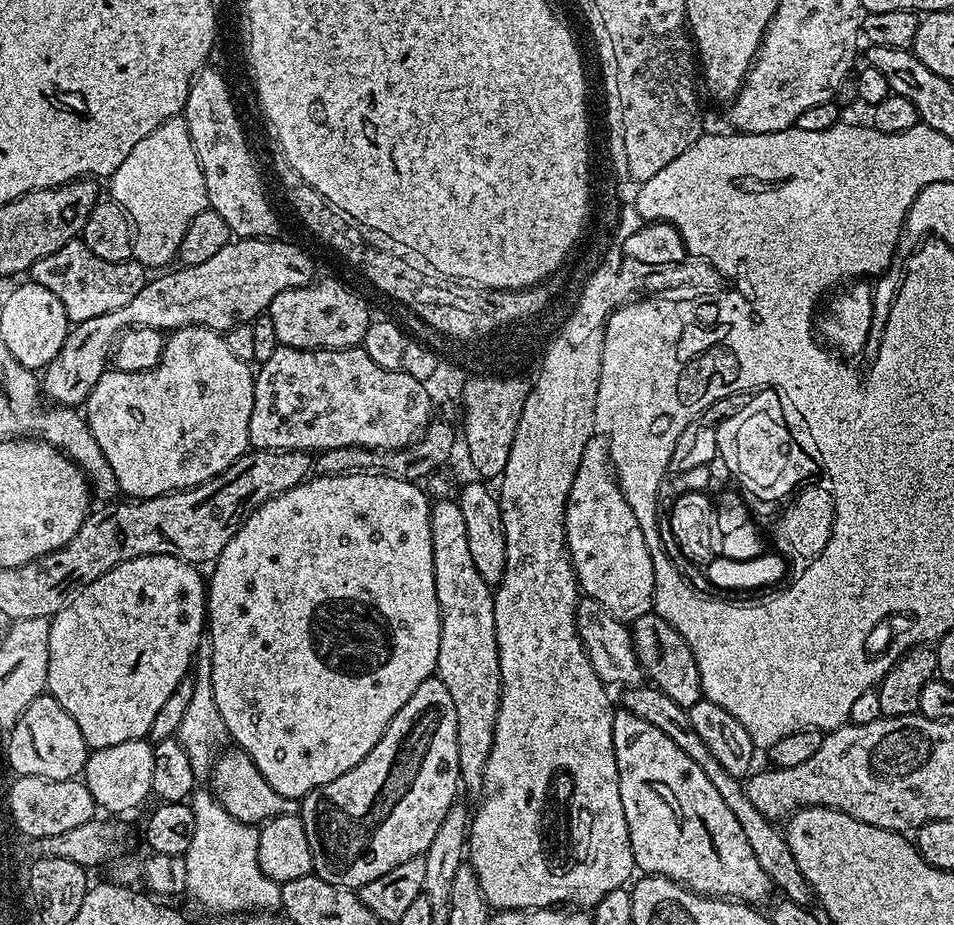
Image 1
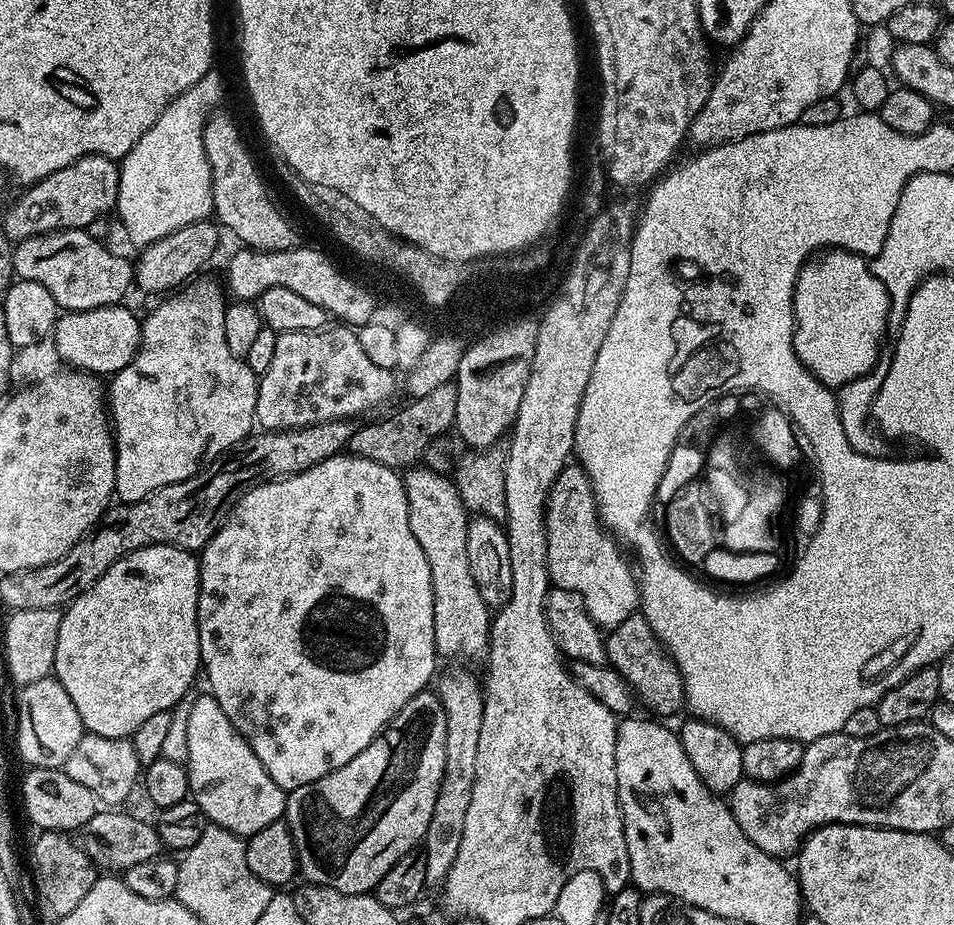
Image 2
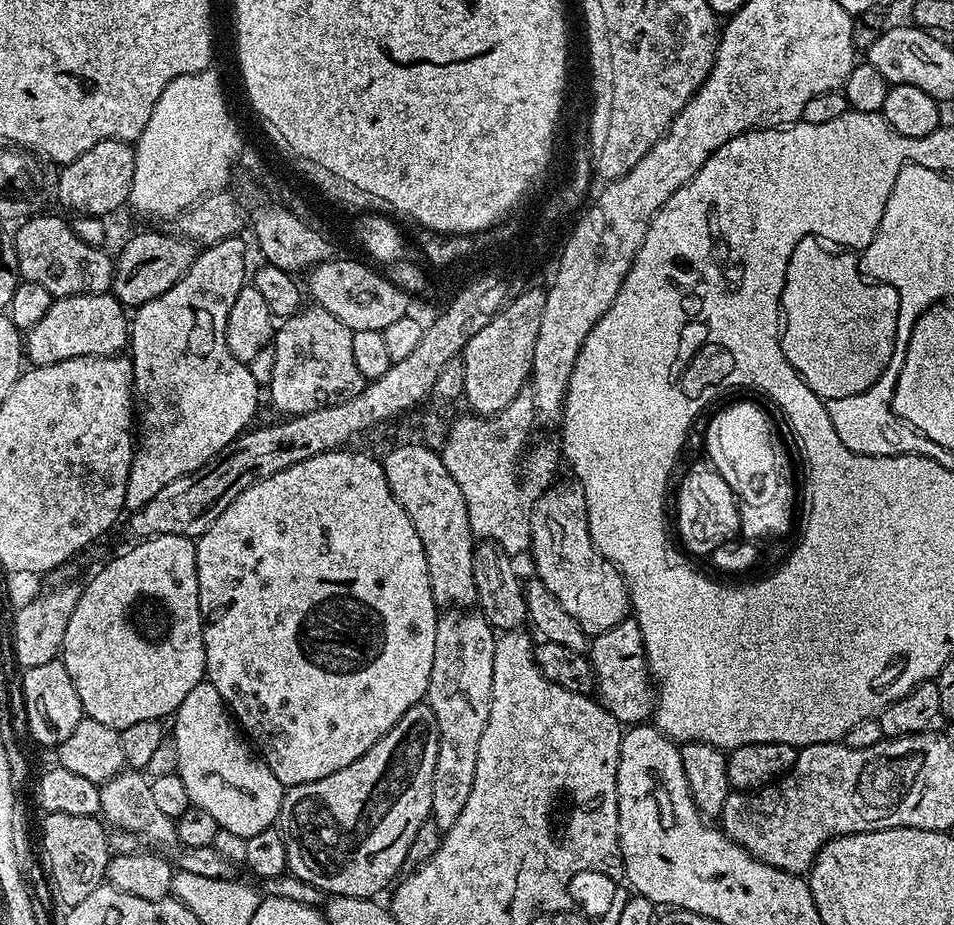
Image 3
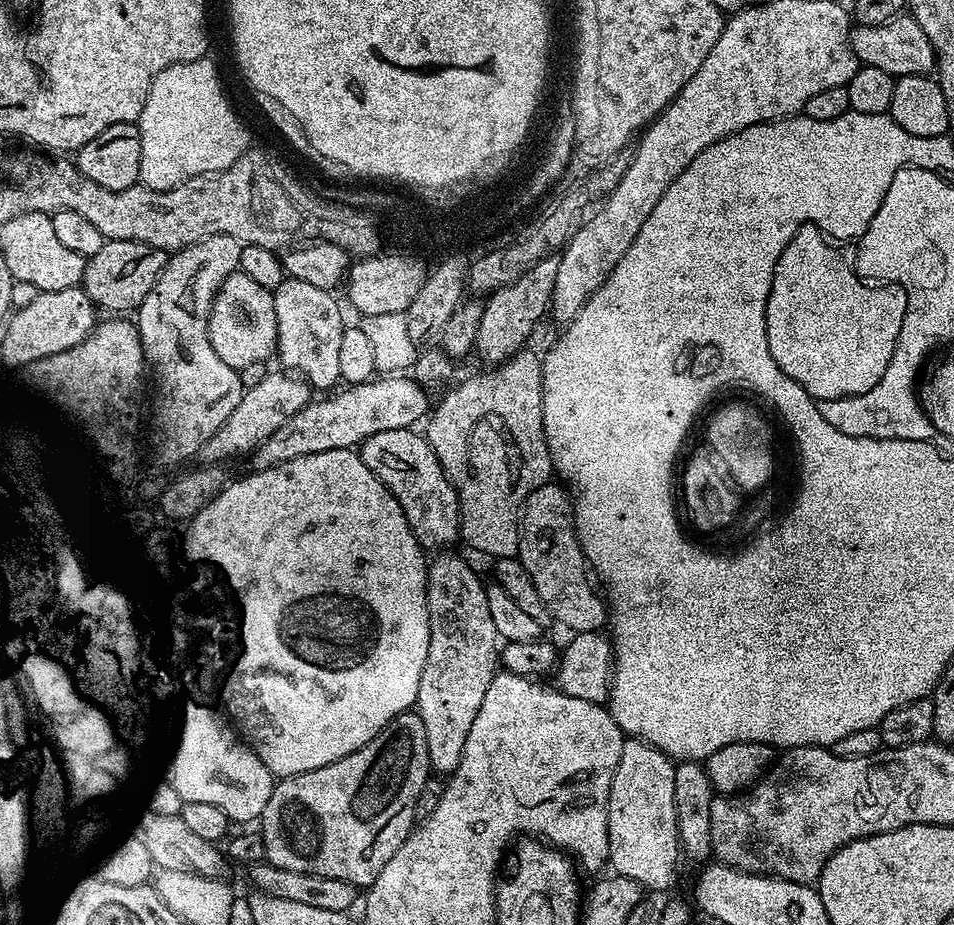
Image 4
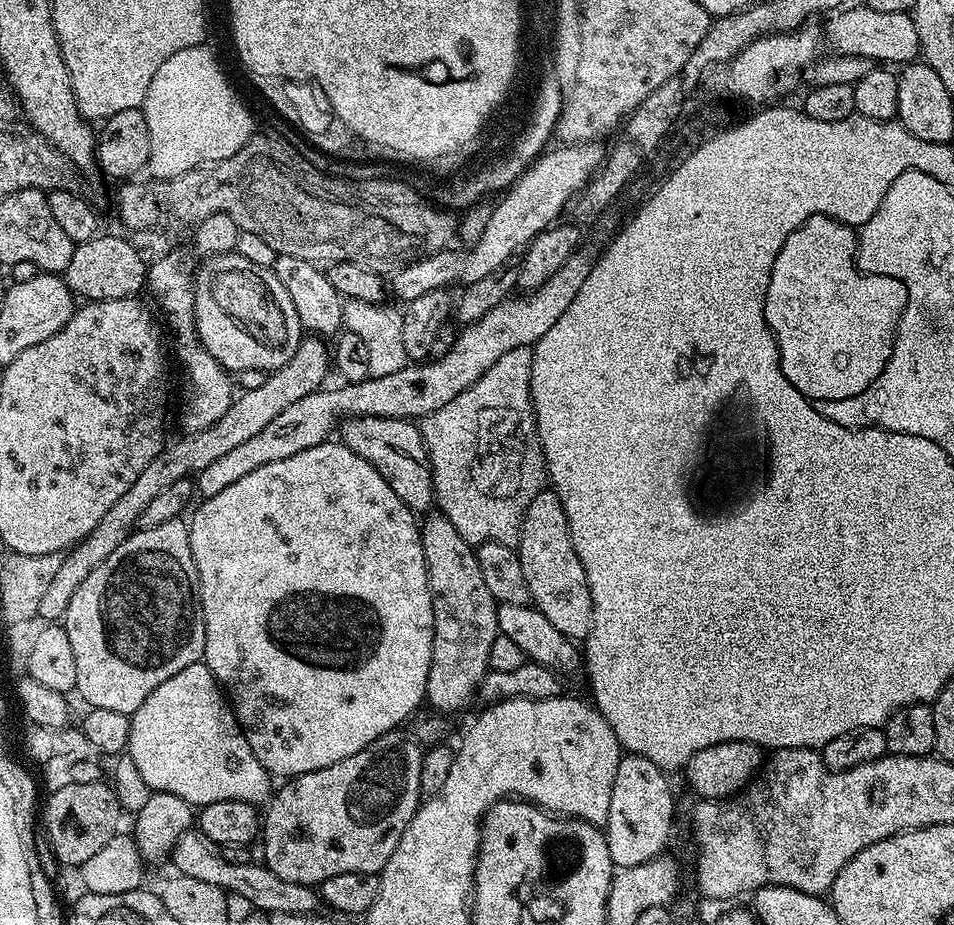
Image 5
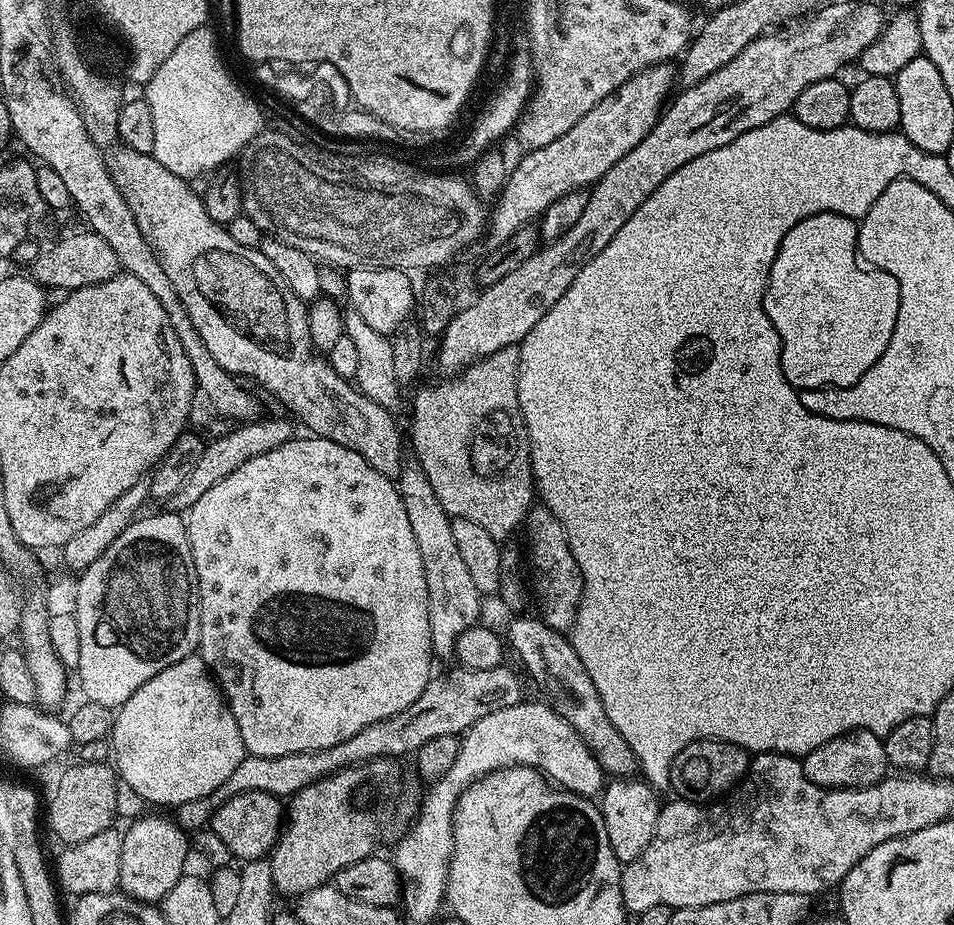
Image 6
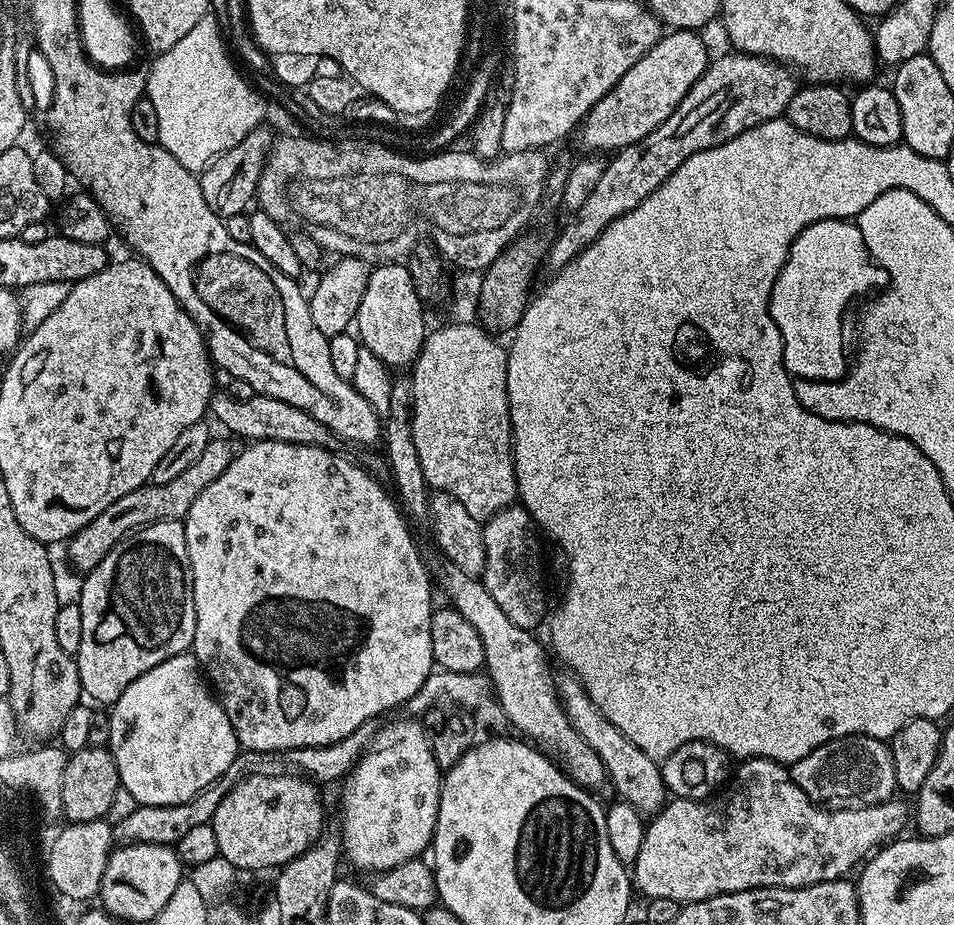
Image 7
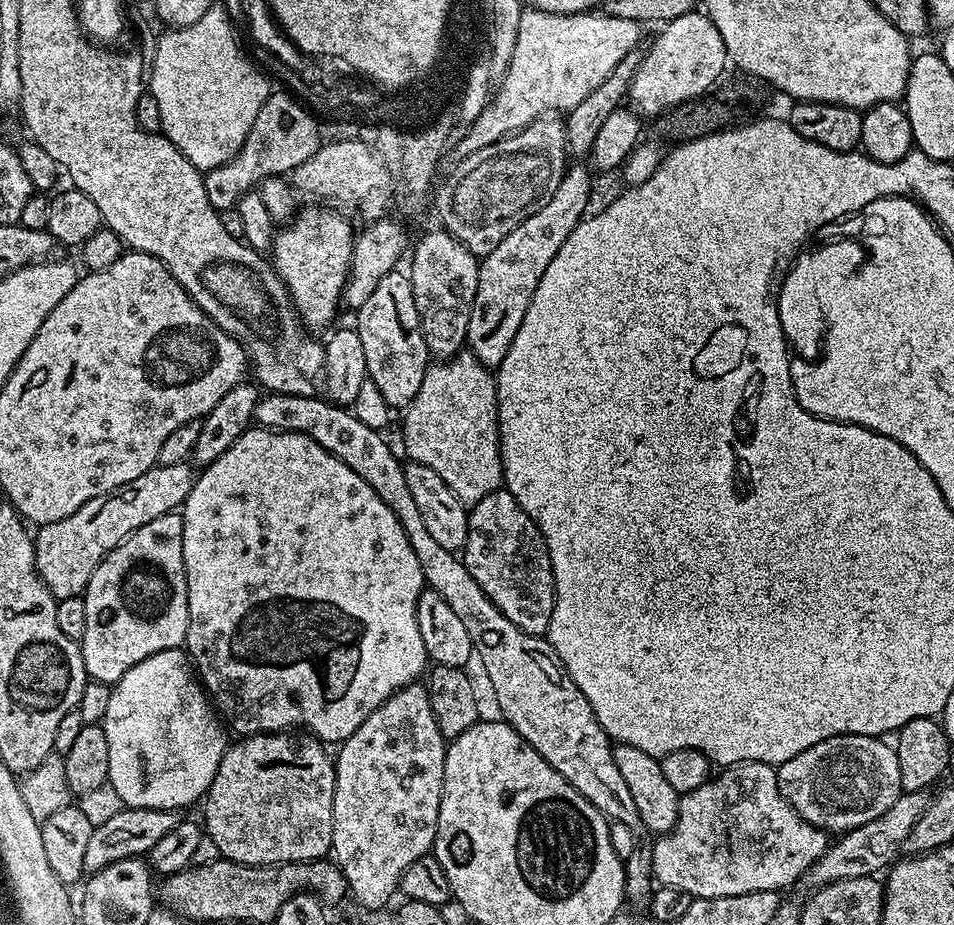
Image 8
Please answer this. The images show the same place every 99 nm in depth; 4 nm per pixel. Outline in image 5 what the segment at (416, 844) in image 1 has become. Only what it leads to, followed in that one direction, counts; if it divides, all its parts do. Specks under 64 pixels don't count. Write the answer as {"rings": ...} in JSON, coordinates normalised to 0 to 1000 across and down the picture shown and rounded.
{"rings":[[[412,789],[375,815],[350,824],[350,828],[299,842],[295,846],[298,849],[292,849],[280,866],[281,879],[278,877],[275,882],[275,930],[279,937],[300,954],[324,958],[334,958],[342,949],[354,945],[399,943],[442,868],[440,842],[445,810],[429,796],[423,789]]]}

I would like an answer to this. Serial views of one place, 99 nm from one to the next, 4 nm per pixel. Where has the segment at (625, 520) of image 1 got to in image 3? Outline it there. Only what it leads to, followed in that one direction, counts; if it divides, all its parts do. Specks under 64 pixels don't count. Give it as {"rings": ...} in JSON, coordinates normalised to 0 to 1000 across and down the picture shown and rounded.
{"rings":[[[602,517],[584,518],[575,523],[574,529],[563,536],[556,551],[556,602],[562,613],[561,626],[566,627],[585,651],[589,651],[589,659],[610,677],[610,681],[623,689],[639,681],[639,677],[648,677],[659,665],[658,635],[652,621],[623,590],[616,572],[616,552],[614,551],[614,534],[608,522]]]}

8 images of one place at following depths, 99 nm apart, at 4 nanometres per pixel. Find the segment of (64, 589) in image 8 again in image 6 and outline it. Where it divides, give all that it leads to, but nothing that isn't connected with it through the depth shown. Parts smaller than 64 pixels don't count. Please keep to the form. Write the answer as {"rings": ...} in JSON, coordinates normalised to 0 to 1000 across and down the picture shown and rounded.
{"rings":[[[294,450],[287,451],[286,454],[274,452],[265,456],[256,456],[246,463],[249,464],[240,471],[231,471],[223,480],[215,479],[214,489],[210,492],[210,498],[203,512],[199,512],[195,525],[191,525],[191,530],[182,538],[183,544],[190,545],[190,550],[201,549],[203,543],[208,543],[208,538],[212,538],[212,534],[216,534],[216,530],[229,525],[229,521],[233,521],[233,517],[237,517],[237,512],[245,512],[245,508],[249,508],[249,504],[254,504],[254,499],[262,499],[262,495],[270,495],[273,491],[279,491],[281,486],[296,482],[308,471],[305,456],[297,454]]]}

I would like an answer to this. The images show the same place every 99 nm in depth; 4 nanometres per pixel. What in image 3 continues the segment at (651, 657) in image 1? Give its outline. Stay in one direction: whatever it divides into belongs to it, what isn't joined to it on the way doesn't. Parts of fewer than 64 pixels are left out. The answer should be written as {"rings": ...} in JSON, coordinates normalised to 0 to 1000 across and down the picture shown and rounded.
{"rings":[[[655,668],[648,672],[648,677],[639,677],[639,681],[619,689],[614,708],[625,731],[623,748],[633,766],[651,784],[676,782],[686,770],[686,739],[681,734],[679,712],[675,710],[669,672],[665,668]]]}

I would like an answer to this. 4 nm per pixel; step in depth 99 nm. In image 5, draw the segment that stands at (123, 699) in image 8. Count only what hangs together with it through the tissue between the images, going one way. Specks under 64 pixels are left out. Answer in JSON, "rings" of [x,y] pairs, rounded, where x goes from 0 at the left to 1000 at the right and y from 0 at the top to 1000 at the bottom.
{"rings":[[[200,718],[195,724],[187,724],[182,733],[174,733],[174,737],[170,737],[170,742],[166,742],[166,746],[161,746],[161,750],[157,750],[157,755],[153,755],[136,775],[132,814],[139,819],[145,837],[159,856],[187,858],[187,863],[202,871],[238,865],[257,865],[260,869],[273,871],[282,864],[287,852],[283,837],[275,824],[266,819],[266,811],[262,811],[262,802],[258,802],[256,788],[248,781],[231,736],[217,718]]]}

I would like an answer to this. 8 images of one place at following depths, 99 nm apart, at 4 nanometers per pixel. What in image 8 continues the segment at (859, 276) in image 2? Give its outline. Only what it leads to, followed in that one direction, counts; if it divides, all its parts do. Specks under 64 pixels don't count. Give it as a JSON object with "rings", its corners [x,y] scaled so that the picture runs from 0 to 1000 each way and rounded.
{"rings":[[[897,257],[872,259],[869,264],[849,268],[840,271],[831,281],[830,289],[826,291],[816,311],[818,351],[827,377],[833,384],[835,381],[839,389],[855,389],[861,384],[866,355],[864,348],[866,322],[879,317],[885,304],[891,302],[905,288],[908,280],[908,269]]]}

